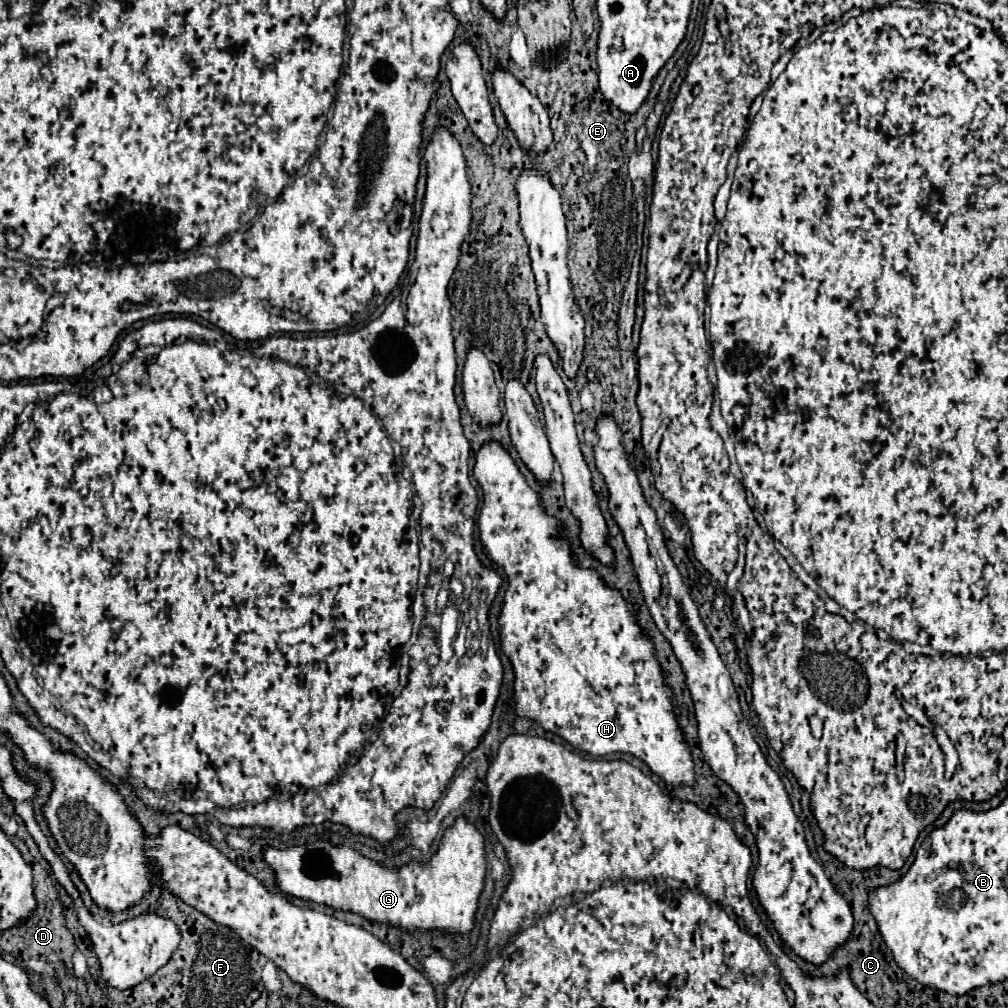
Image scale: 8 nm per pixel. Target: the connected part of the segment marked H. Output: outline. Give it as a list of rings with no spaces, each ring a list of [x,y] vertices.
[[[489,442],[477,452],[473,474],[483,490],[479,534],[485,554],[499,564],[509,578],[499,624],[503,652],[509,656],[515,670],[517,714],[535,720],[547,732],[559,734],[571,746],[591,756],[631,752],[667,784],[691,786],[695,780],[693,760],[675,720],[671,690],[663,682],[653,646],[635,622],[633,608],[617,590],[611,590],[595,570],[575,566],[569,540],[555,538],[559,520],[545,514],[537,502],[537,494],[529,488],[525,476],[499,442]]]

